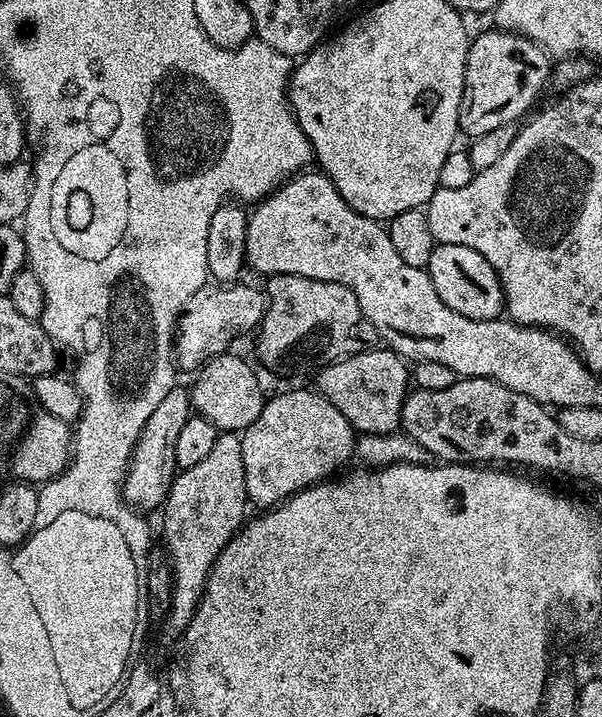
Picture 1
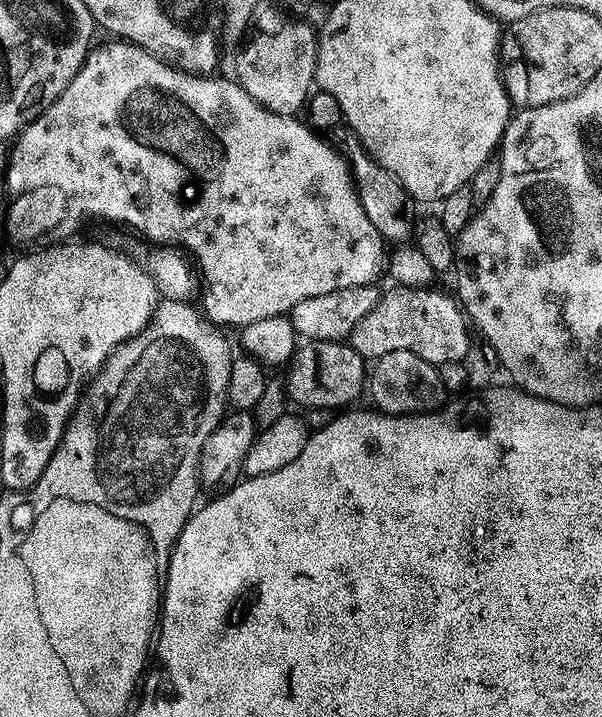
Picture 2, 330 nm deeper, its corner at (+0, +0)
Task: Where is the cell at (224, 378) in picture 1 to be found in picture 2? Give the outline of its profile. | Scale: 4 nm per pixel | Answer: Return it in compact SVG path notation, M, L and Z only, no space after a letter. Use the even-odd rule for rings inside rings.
M310 340L301 343L286 371L287 399L304 408L336 408L348 406L366 388L366 360L351 345L335 340Z

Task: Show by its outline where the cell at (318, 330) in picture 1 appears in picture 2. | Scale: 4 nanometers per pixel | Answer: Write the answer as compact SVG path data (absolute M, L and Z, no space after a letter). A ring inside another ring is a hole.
M400 286L397 292L385 291L375 306L353 326L350 345L359 356L375 358L393 350L410 350L433 366L451 360L463 361L470 349L465 315L451 295L427 292L424 286Z

